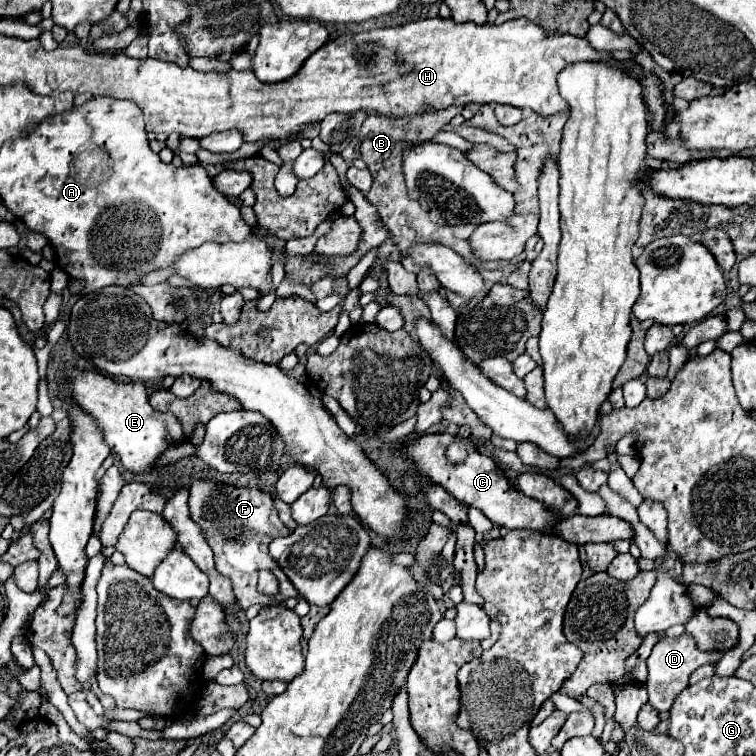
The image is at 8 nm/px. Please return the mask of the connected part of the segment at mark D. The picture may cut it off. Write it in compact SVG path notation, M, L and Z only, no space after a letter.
M681 635L679 639L671 639L671 637L665 637L661 639L655 647L653 647L653 653L649 655L647 659L647 665L649 665L649 677L647 677L647 691L649 691L649 703L657 709L657 711L669 711L675 697L689 685L689 675L705 665L705 663L717 663L721 659L721 651L711 651L711 653L703 653L697 649L695 645L695 639L691 635Z

